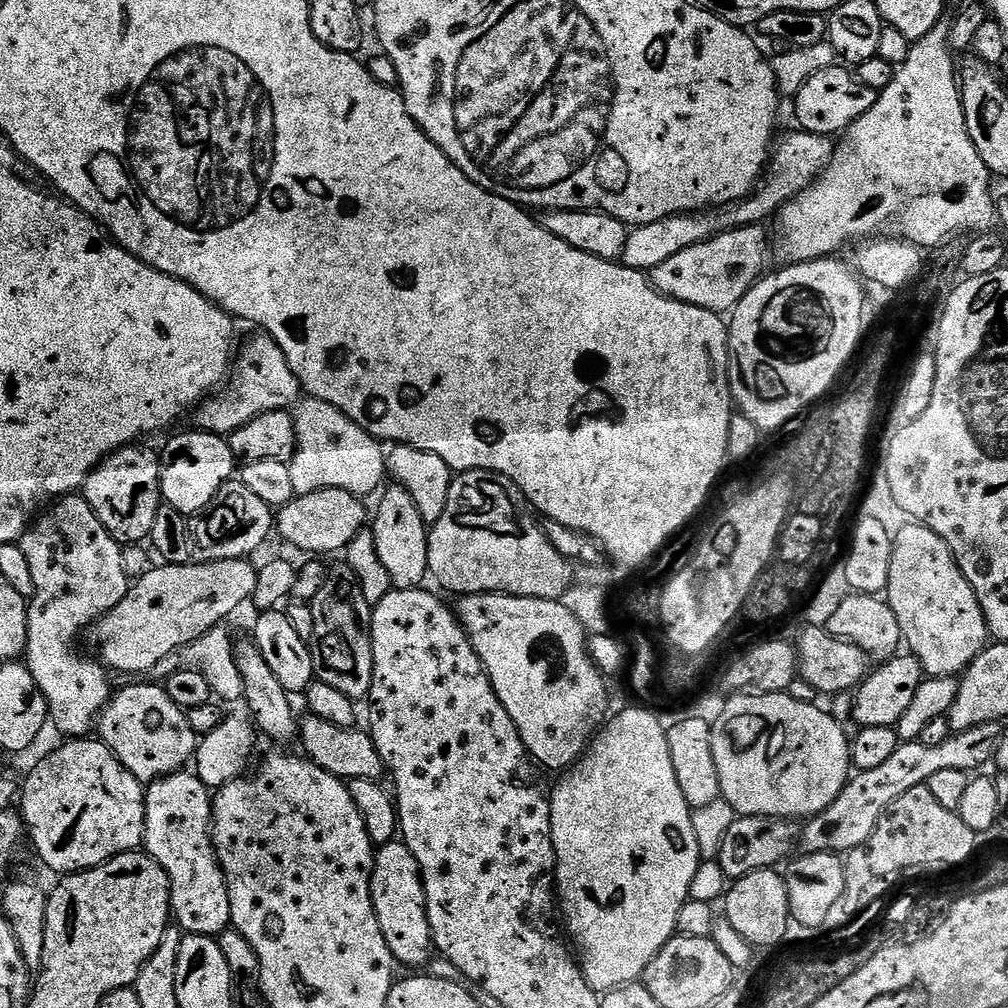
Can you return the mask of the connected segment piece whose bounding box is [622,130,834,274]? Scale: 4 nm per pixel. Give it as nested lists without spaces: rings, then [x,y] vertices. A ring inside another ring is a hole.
[[[803,130],[788,132],[777,139],[774,151],[766,165],[766,171],[760,177],[754,191],[737,200],[735,204],[726,204],[709,208],[695,214],[682,216],[667,216],[658,222],[635,225],[628,233],[628,241],[624,247],[622,263],[626,268],[636,272],[651,273],[652,269],[662,266],[666,258],[674,258],[681,250],[686,250],[695,244],[706,242],[710,238],[729,232],[732,228],[747,228],[760,226],[777,215],[785,204],[790,203],[799,192],[806,190],[827,168],[832,161],[834,140],[830,136],[810,134]]]

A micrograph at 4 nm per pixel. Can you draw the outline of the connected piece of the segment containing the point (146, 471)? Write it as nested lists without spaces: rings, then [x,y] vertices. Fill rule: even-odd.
[[[119,448],[86,478],[82,495],[121,546],[143,545],[154,530],[154,514],[162,503],[160,494],[160,456],[148,448]]]

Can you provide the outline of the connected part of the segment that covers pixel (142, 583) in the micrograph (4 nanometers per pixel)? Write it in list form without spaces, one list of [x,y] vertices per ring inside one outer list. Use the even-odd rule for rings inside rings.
[[[245,558],[242,560],[209,560],[191,564],[161,563],[160,568],[149,567],[129,587],[126,598],[122,598],[118,606],[114,606],[92,625],[90,635],[96,643],[97,653],[95,652],[95,655],[113,673],[141,672],[141,674],[147,674],[152,667],[162,661],[162,658],[166,658],[177,649],[192,644],[212,628],[223,625],[236,606],[252,599],[252,588],[256,585],[258,573],[257,565],[252,565],[252,562],[251,559]]]

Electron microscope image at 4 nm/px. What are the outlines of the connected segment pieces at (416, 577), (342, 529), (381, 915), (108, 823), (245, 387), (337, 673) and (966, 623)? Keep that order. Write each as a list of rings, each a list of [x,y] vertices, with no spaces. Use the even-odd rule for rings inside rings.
[[[399,486],[385,487],[379,497],[380,505],[374,508],[374,519],[370,531],[378,558],[382,566],[386,566],[386,574],[390,574],[393,589],[418,588],[425,582],[428,571],[428,534],[429,525],[425,524],[422,514],[418,514],[418,506],[414,506],[414,498],[405,488]],[[384,496],[384,497],[383,497]],[[376,520],[376,521],[375,521]]]
[[[314,490],[314,494],[296,496],[292,503],[279,509],[274,520],[274,528],[288,544],[293,544],[304,554],[324,554],[320,552],[343,553],[348,543],[360,532],[365,531],[370,520],[370,512],[364,509],[365,501],[346,490]]]
[[[402,842],[379,845],[375,853],[372,861],[372,905],[378,918],[378,926],[382,930],[382,938],[386,938],[386,946],[390,946],[393,960],[401,965],[424,963],[427,965],[433,959],[434,945],[428,921],[424,879],[420,876],[420,867],[414,854]]]
[[[72,738],[61,748],[44,756],[32,768],[28,781],[23,781],[18,808],[26,829],[27,839],[32,840],[40,860],[52,872],[71,874],[96,868],[118,854],[139,849],[144,843],[146,818],[145,785],[124,771],[118,758],[104,743],[96,738]]]
[[[267,334],[256,335],[260,336],[246,341],[245,344],[243,341],[226,387],[209,395],[195,409],[195,427],[199,431],[228,438],[233,432],[246,426],[246,422],[258,418],[258,414],[283,412],[291,409],[301,399],[302,389],[298,378],[294,370],[290,370],[290,362],[286,362],[286,354],[282,354],[278,342],[274,342],[274,338]]]
[[[340,562],[328,574],[324,588],[310,601],[316,631],[314,644],[318,649],[318,680],[321,684],[342,690],[354,702],[367,697],[372,688],[372,633],[370,606],[356,583],[356,575],[347,563]]]
[[[907,523],[900,529],[895,529],[892,538],[890,582],[886,589],[886,599],[890,610],[894,610],[894,618],[898,618],[898,626],[902,626],[907,651],[916,657],[925,673],[928,676],[956,678],[988,647],[988,623],[982,614],[978,594],[974,594],[974,586],[970,586],[966,574],[962,574],[950,546],[946,546],[946,542],[938,538],[938,534],[934,534],[934,530],[930,530],[926,525]]]

